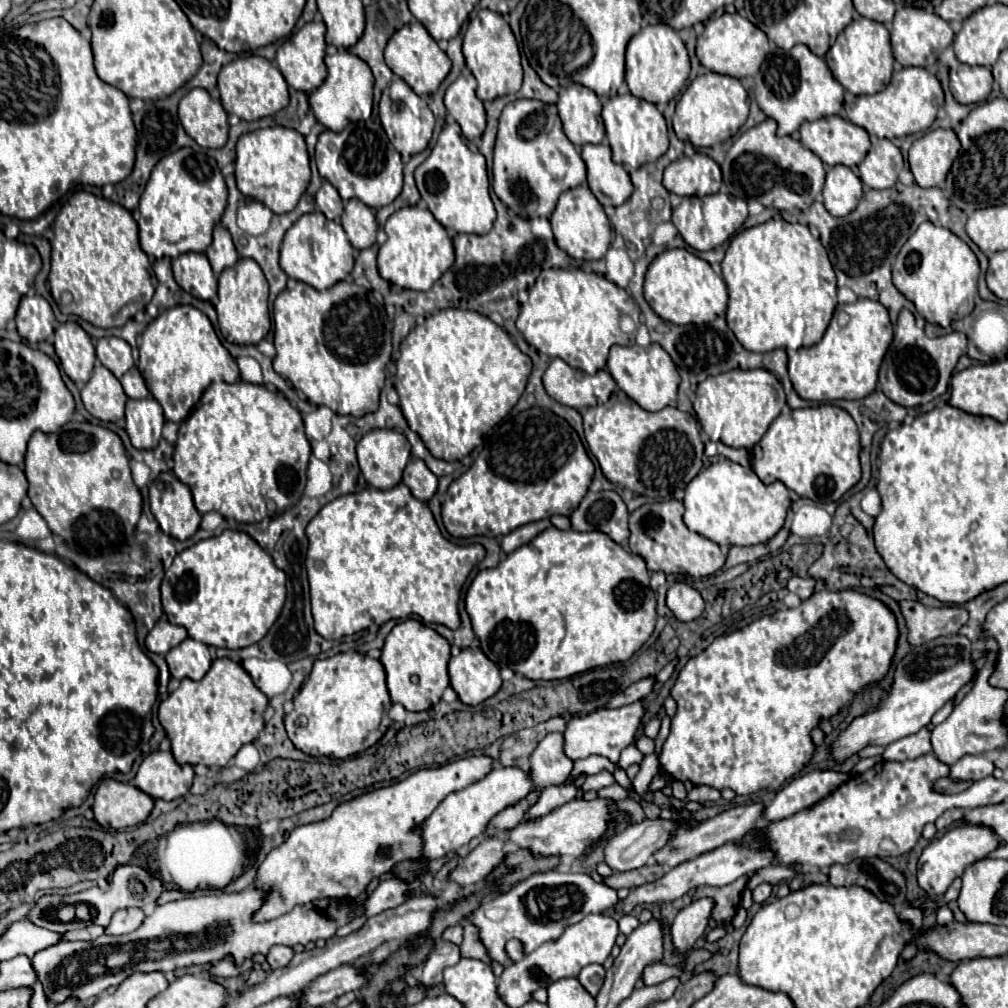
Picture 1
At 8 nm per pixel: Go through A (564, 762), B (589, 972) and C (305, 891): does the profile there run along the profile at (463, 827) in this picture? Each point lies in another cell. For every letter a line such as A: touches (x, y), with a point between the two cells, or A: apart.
A: touches (533, 780)
B: apart
C: touches (441, 802)

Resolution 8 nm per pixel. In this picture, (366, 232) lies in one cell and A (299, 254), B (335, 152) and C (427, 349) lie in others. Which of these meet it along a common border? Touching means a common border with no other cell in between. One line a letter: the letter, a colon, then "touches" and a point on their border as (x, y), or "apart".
A: touches (347, 236)
B: touches (362, 202)
C: apart

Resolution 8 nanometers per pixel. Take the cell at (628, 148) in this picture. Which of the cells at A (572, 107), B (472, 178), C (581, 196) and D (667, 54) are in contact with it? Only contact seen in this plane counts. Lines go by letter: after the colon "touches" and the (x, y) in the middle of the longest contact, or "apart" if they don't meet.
A: touches (604, 128)
B: apart
C: apart
D: touches (645, 99)

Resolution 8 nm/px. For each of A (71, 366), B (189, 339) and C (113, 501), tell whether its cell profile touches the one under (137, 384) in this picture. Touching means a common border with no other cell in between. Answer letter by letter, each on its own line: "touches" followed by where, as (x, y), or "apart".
A: apart
B: touches (143, 380)
C: apart

